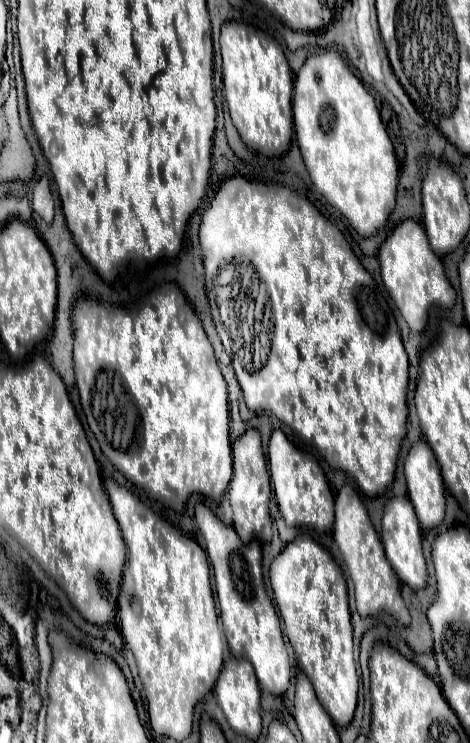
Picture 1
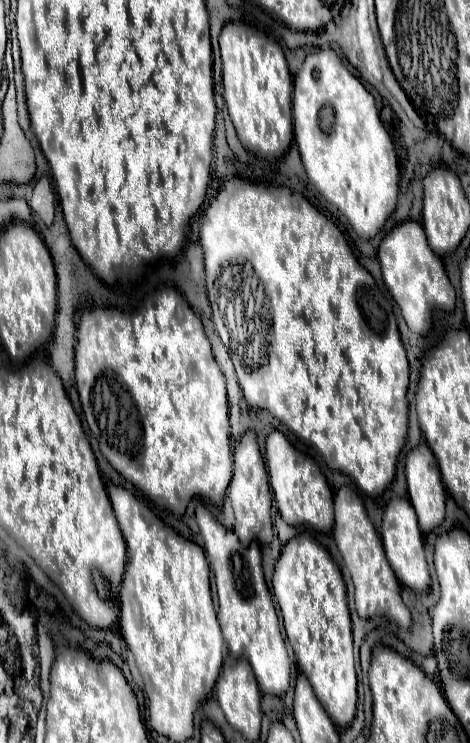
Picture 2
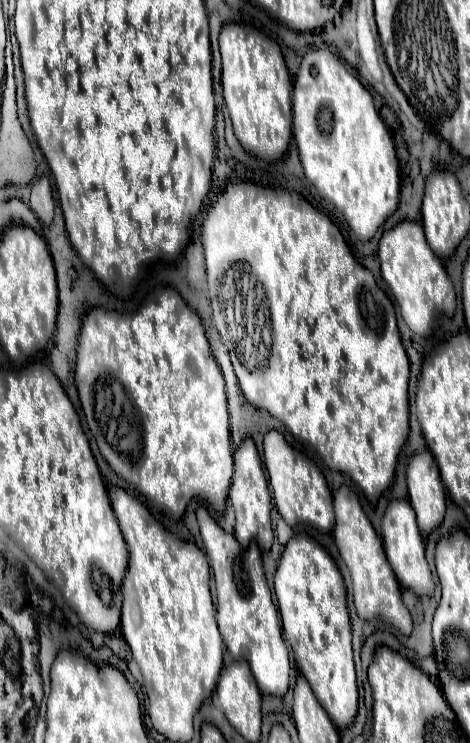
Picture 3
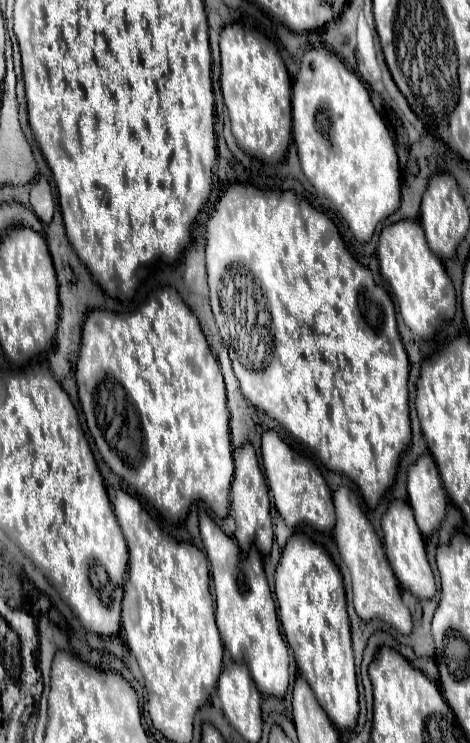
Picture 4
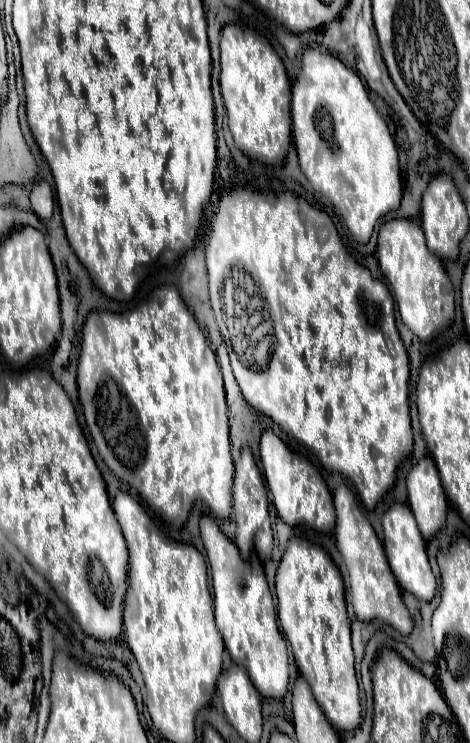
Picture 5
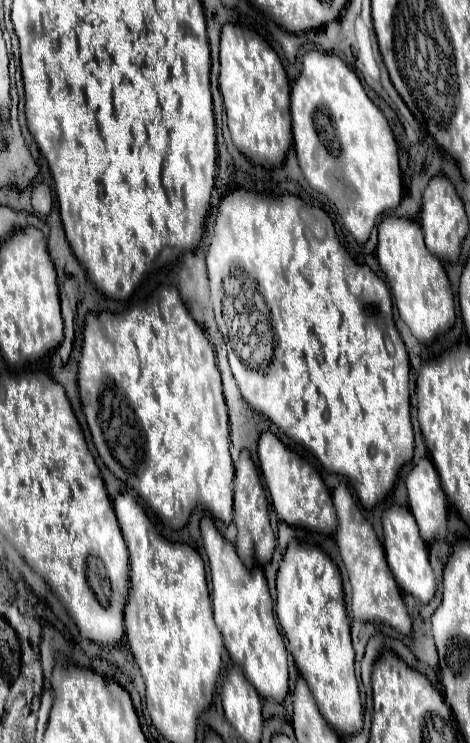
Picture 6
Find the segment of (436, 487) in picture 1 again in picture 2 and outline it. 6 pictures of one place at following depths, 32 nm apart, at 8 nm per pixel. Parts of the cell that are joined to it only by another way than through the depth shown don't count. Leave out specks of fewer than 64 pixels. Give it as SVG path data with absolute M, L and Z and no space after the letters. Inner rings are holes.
M426 444L416 446L406 456L406 480L410 502L418 514L418 524L422 532L430 532L444 522L446 494L436 458Z

